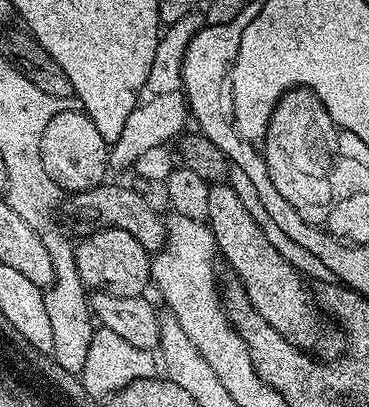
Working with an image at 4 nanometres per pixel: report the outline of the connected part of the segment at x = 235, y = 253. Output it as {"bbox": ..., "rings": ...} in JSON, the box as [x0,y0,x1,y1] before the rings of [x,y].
{"bbox":[207,183,341,362],"rings":[[[230,183],[211,184],[207,220],[218,255],[231,263],[240,280],[238,283],[257,312],[303,352],[327,362],[338,357],[341,352],[340,329],[329,323],[313,292],[307,289],[309,284],[305,277],[277,254],[273,242],[265,238],[261,226],[257,226],[253,214],[245,210],[241,198],[237,198],[237,190],[233,190]]]}

